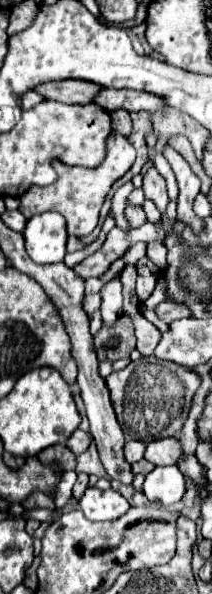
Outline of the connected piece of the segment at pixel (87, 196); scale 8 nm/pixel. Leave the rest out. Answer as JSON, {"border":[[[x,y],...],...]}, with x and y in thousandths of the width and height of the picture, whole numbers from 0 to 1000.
{"border":[[[533,224],[524,234],[505,234],[505,268],[448,285],[448,288],[392,288],[392,281],[278,281],[278,301],[269,308],[231,315],[146,315],[108,332],[90,355],[137,369],[156,362],[212,359],[212,355],[269,355],[316,369],[316,389],[354,399],[410,399],[467,375],[467,355],[476,345],[524,322],[533,308],[561,305],[637,274],[637,247],[561,224]]]}

